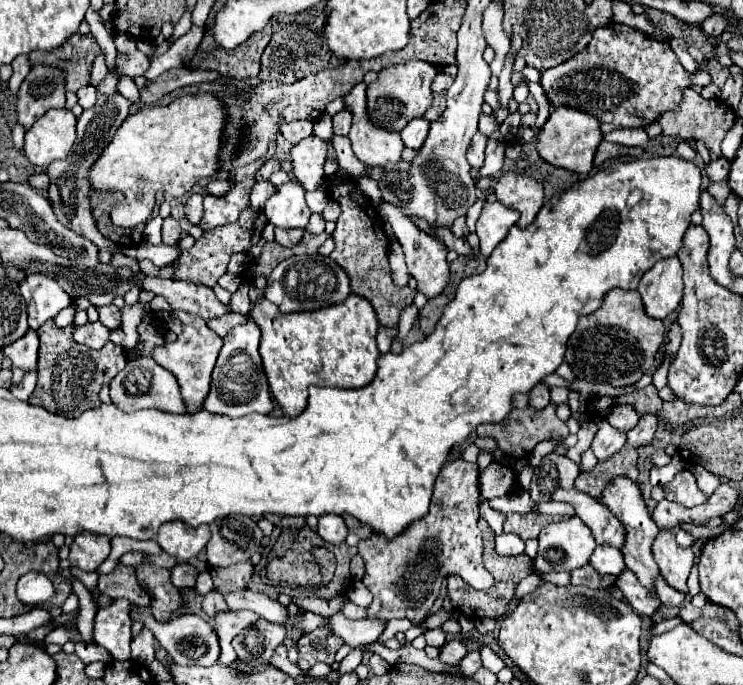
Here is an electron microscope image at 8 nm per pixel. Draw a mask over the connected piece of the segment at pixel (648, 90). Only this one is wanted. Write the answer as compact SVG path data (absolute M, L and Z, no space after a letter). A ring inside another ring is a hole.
M611 23L607 27L595 29L593 39L583 51L579 51L573 59L561 63L561 67L545 69L541 77L541 85L555 107L571 105L583 109L585 113L595 115L601 121L603 133L611 133L615 129L625 129L625 127L647 127L653 121L657 121L665 111L673 111L679 107L681 93L685 87L692 85L704 87L710 83L712 83L711 77L705 71L697 70L695 73L685 71L667 43L655 41L649 35L621 23Z

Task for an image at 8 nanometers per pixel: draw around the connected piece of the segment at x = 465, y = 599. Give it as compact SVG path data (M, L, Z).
M481 517L479 519L479 529L483 531L483 541L485 541L485 549L483 549L483 563L485 569L495 577L495 583L491 589L487 591L477 591L473 587L469 587L461 577L457 575L449 575L447 577L447 591L453 603L453 609L461 611L467 617L491 617L491 619L499 619L507 613L507 607L511 605L513 597L515 597L515 587L521 579L525 579L529 573L533 573L533 561L527 555L519 555L519 557L501 557L495 553L495 533L489 527L489 523Z

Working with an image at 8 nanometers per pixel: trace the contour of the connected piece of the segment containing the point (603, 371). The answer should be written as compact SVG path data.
M611 289L595 313L579 319L577 331L569 337L565 361L577 379L609 383L615 387L633 385L651 371L655 353L663 343L663 335L663 321L657 321L645 313L641 295L637 291Z

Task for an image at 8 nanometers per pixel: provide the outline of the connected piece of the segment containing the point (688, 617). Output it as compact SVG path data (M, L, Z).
M687 599L687 601L681 605L681 611L679 611L679 615L681 615L681 619L683 619L685 623L693 623L693 619L697 619L697 617L701 615L701 609L693 607L693 605L691 605L691 601Z

